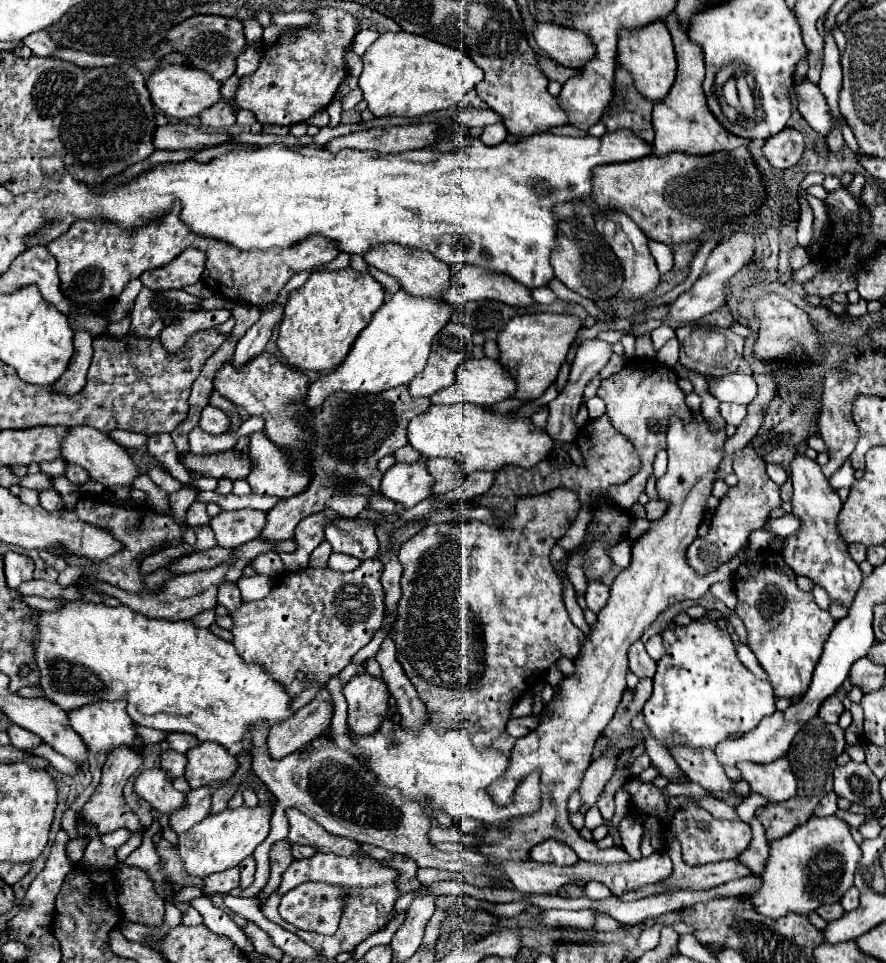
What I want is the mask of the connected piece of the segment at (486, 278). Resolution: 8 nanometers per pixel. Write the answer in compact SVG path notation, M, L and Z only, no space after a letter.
M464 265L456 277L452 277L452 287L444 293L444 299L452 305L462 305L468 301L494 299L512 307L530 307L534 299L530 289L512 281L512 277L498 273L484 273L478 267Z

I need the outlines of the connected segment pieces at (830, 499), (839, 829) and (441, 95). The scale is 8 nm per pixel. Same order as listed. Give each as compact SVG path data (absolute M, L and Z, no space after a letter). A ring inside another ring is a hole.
M796 453L790 463L792 483L794 483L794 497L792 497L792 513L802 519L802 527L788 535L784 541L782 557L794 569L796 575L806 575L814 583L822 585L828 591L828 597L840 601L842 605L852 605L856 591L862 585L862 573L858 563L854 563L846 551L846 543L836 531L836 517L842 509L842 501L838 493L828 485L824 479L820 465L806 455Z
M810 817L804 825L796 827L790 835L770 843L770 857L766 869L760 873L762 887L748 897L756 909L766 917L782 917L788 911L810 913L820 905L838 903L852 887L856 863L862 857L860 847L852 839L850 825L832 817Z
M406 31L382 33L362 59L364 71L358 87L376 117L420 117L430 111L450 109L484 77L482 69L462 51Z

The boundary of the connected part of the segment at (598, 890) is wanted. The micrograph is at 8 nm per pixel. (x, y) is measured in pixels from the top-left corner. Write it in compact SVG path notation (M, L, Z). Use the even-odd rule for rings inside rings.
M588 881L584 885L584 897L588 899L608 899L610 895L612 895L610 889L600 881Z

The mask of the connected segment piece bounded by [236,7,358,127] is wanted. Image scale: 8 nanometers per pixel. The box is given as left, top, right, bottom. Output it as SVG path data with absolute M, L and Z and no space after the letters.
M318 9L318 23L298 29L290 39L282 39L264 49L258 71L242 77L236 93L236 105L256 115L262 125L296 125L322 111L332 101L340 81L348 69L344 65L344 51L350 47L358 27L356 19L342 9Z

